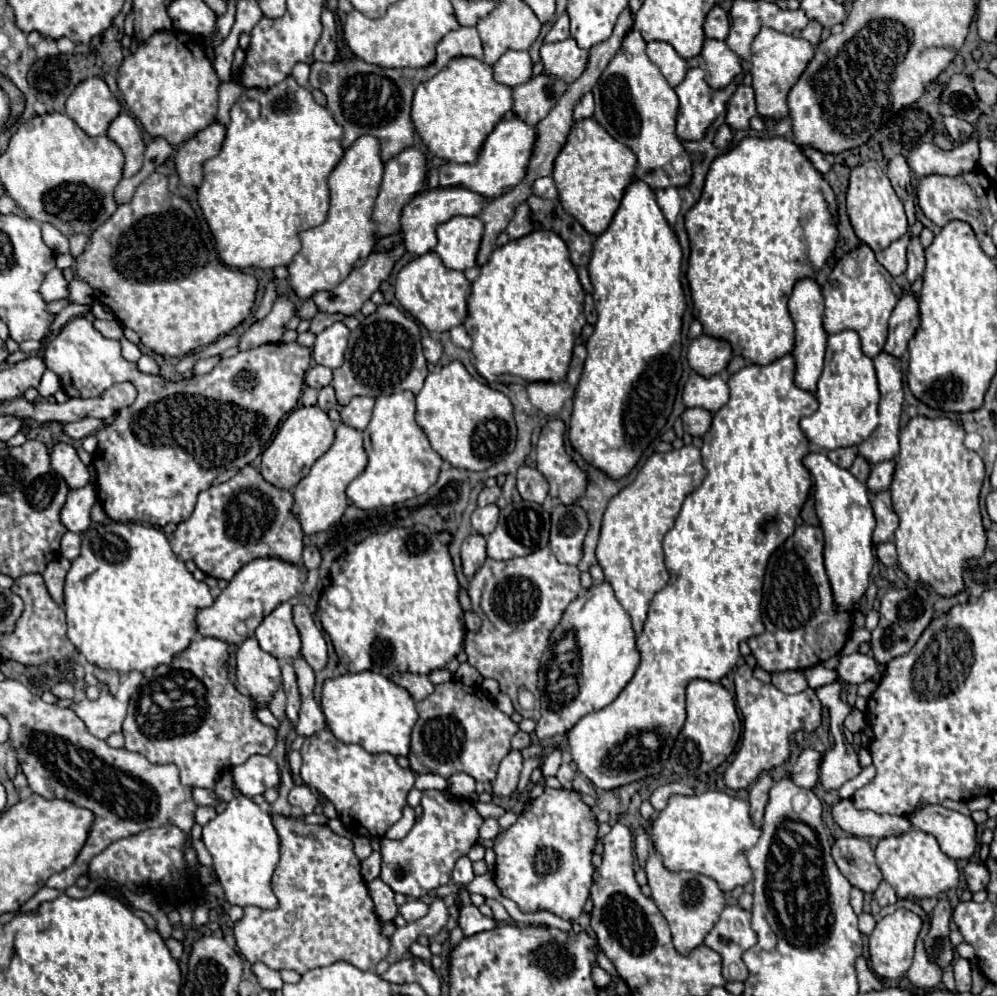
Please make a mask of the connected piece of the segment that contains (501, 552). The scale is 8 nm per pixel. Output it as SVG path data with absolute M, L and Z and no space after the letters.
M515 502L501 510L499 524L495 532L487 538L487 556L493 560L509 560L515 556L527 556L539 548L545 548L549 542L549 512L541 504Z

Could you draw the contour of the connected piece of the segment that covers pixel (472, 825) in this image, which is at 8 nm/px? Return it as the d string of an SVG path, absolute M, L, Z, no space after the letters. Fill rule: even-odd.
M425 790L421 806L421 820L403 840L381 840L381 880L391 886L393 892L401 892L411 898L427 896L431 890L443 886L451 878L455 860L467 854L473 844L477 844L479 826L483 822L473 802L449 800L439 790Z

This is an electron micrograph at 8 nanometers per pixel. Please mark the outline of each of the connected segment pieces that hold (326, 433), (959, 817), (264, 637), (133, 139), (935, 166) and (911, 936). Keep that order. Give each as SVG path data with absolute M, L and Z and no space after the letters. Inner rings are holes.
M319 406L297 408L287 416L279 432L275 434L273 442L263 452L259 468L261 476L281 490L293 490L299 484L299 480L303 480L309 474L315 460L321 458L331 448L333 440L335 440L335 426Z
M927 804L921 810L907 816L911 824L937 838L941 850L953 858L971 858L975 852L975 822L971 816L947 810L939 804Z
M279 604L255 630L259 646L275 658L297 658L301 654L299 630L293 624L293 606Z
M121 112L109 126L107 136L123 150L125 154L125 168L123 168L123 176L135 176L141 166L143 166L143 152L145 152L145 142L141 136L141 130L137 126L137 122Z
M975 138L955 146L949 152L937 148L935 144L921 144L907 156L907 162L919 176L931 176L933 172L941 176L963 176L977 168L979 146Z
M897 908L893 914L877 922L875 930L869 936L869 966L879 978L895 980L907 974L913 960L913 948L919 930L921 930L921 918L907 908Z

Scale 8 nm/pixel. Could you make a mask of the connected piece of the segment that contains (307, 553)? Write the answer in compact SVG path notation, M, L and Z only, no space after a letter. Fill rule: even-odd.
M305 546L305 550L303 550L303 566L307 570L313 570L319 564L321 564L321 552L319 552L319 548L317 546Z

